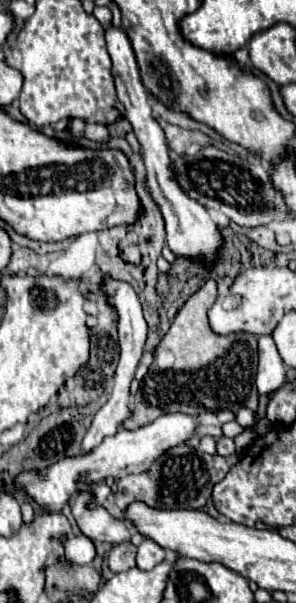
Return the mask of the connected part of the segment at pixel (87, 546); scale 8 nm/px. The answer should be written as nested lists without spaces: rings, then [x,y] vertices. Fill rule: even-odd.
[[[74,536],[66,542],[66,560],[72,564],[88,564],[96,556],[94,544],[86,536]]]

